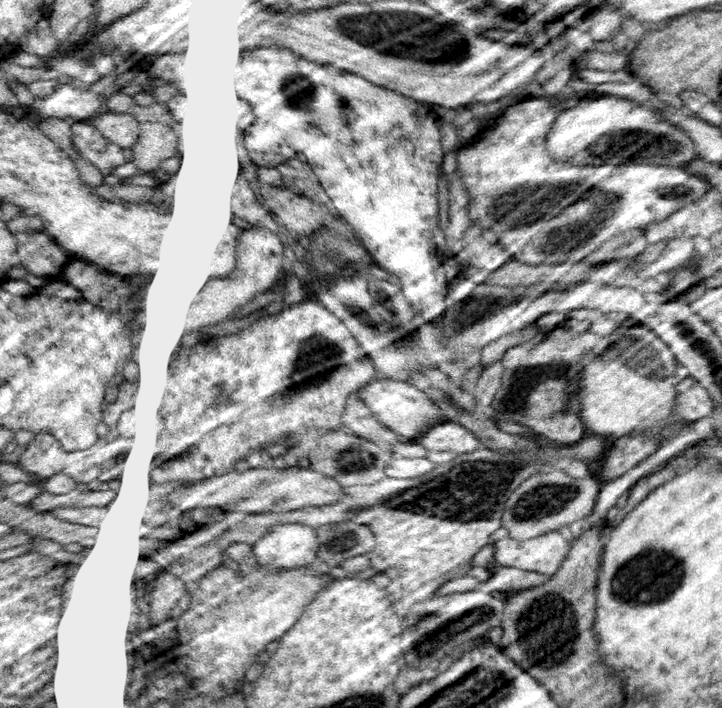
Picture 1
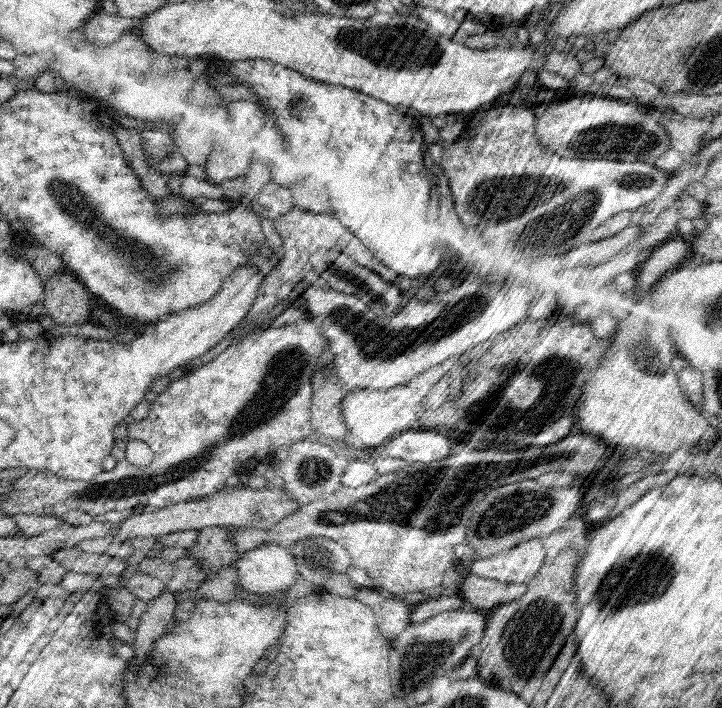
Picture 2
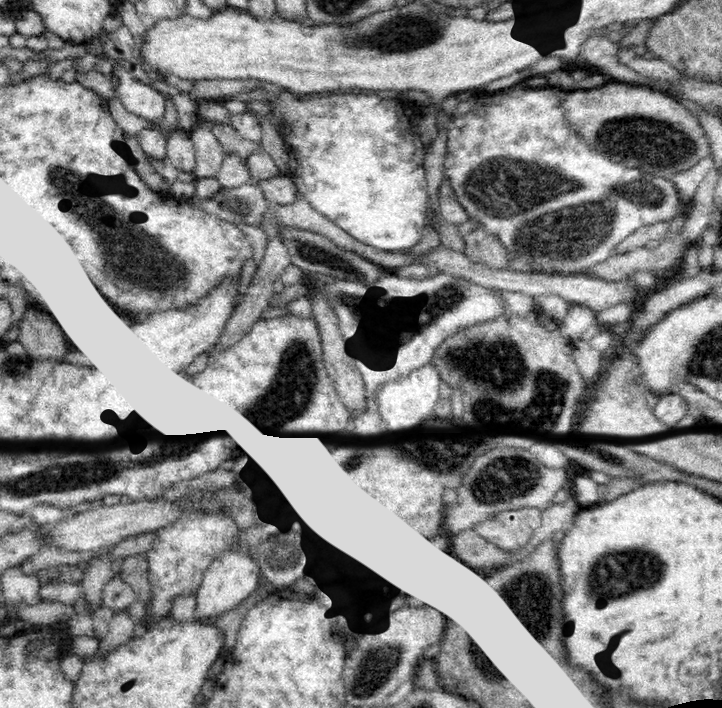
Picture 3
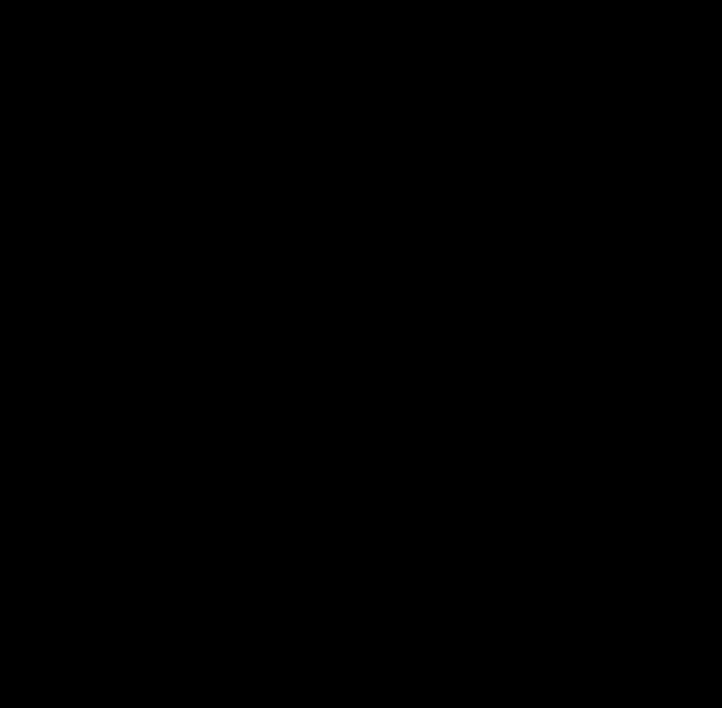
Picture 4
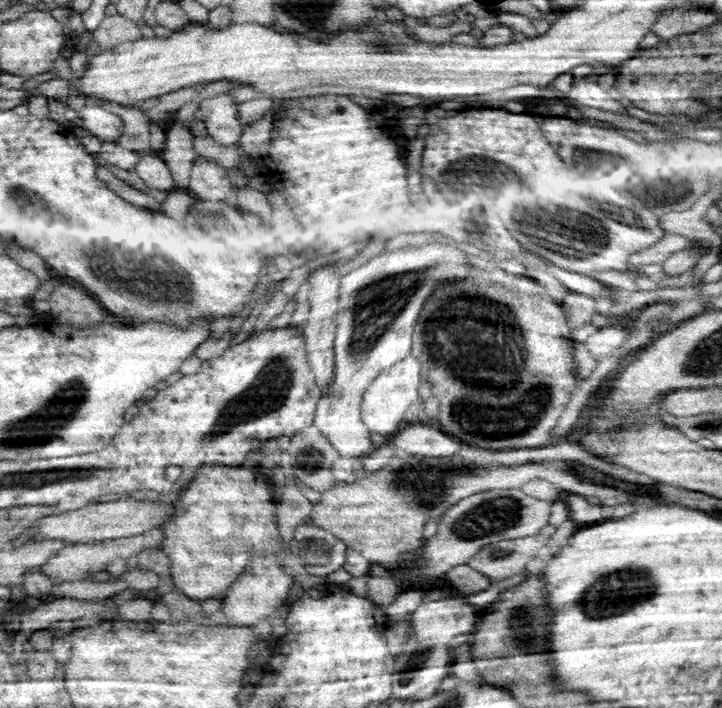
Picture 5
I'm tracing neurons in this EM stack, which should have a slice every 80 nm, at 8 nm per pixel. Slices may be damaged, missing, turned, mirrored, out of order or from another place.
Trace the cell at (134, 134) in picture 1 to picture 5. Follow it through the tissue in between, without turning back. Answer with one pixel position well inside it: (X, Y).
(155, 173)

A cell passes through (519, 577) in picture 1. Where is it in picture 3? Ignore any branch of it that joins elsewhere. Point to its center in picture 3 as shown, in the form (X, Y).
(474, 552)

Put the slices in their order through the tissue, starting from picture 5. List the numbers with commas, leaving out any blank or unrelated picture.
5, 3, 2, 1

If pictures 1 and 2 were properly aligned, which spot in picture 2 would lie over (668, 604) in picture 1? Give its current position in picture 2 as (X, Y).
(669, 591)

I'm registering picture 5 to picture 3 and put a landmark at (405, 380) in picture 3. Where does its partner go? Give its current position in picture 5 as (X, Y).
(389, 363)

